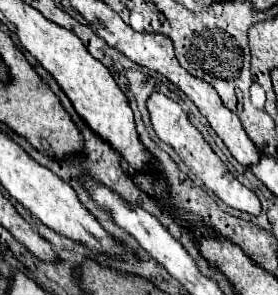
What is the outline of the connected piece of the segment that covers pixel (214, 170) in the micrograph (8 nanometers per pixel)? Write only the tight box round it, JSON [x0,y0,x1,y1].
[147,92,261,216]

